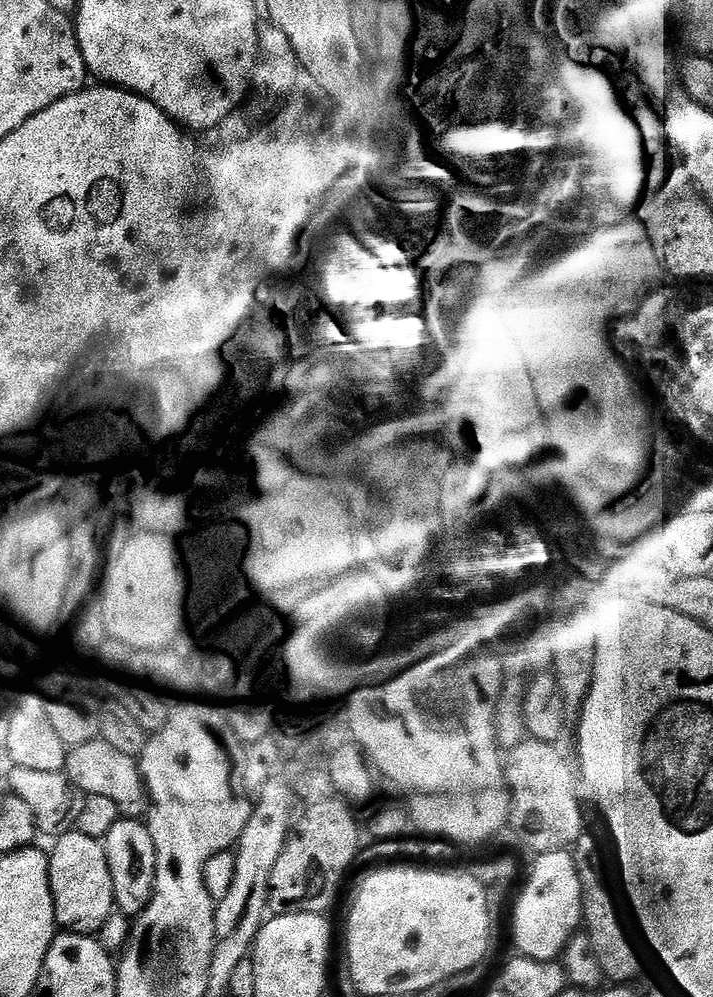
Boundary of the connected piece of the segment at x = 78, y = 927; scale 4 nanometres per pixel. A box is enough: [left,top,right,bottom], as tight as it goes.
[47,838,110,934]

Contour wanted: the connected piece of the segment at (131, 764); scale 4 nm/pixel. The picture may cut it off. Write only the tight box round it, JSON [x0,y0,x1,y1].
[63,738,146,818]

